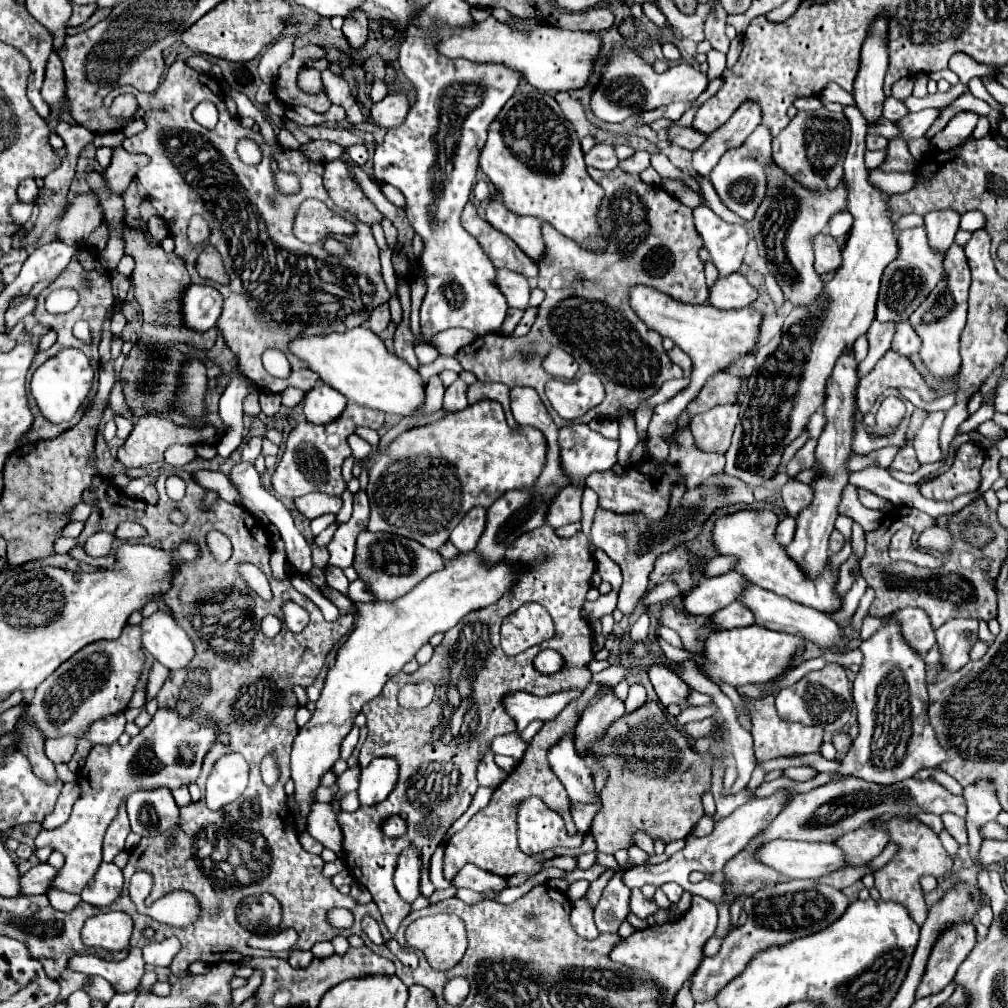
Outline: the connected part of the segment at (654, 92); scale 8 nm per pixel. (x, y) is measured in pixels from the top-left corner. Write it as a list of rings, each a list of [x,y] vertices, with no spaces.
[[[618,46],[610,64],[604,68],[600,86],[592,92],[592,112],[606,122],[622,122],[630,116],[640,116],[644,110],[666,106],[670,102],[692,102],[706,90],[706,86],[706,72],[700,72],[690,64],[676,64],[658,74],[636,52],[626,46]]]

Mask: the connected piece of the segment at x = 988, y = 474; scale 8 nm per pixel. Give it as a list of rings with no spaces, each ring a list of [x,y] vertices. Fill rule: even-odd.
[[[990,446],[988,452],[986,452],[984,466],[982,466],[982,486],[980,486],[980,492],[982,492],[982,494],[984,494],[984,492],[994,484],[994,480],[1000,476],[1000,472],[998,472],[998,462],[1000,462],[998,448],[996,448],[996,446]]]

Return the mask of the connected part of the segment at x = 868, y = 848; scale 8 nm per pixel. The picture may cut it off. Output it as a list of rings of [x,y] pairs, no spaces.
[[[862,826],[858,830],[852,830],[836,840],[836,844],[848,854],[848,864],[868,864],[874,860],[890,842],[890,834],[880,828]]]

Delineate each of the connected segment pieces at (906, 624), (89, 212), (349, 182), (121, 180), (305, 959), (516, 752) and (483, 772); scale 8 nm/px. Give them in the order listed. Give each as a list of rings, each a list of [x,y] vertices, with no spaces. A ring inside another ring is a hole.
[[[904,608],[904,610],[896,612],[896,618],[900,620],[902,634],[904,634],[906,642],[910,642],[910,646],[918,654],[926,654],[936,644],[934,628],[932,628],[930,618],[928,618],[928,614],[924,610]]]
[[[90,190],[86,194],[76,196],[66,208],[56,230],[56,240],[64,244],[84,244],[102,222],[104,210],[100,206],[100,196]]]
[[[336,158],[326,164],[324,186],[338,208],[348,210],[350,214],[358,216],[362,222],[374,224],[380,218],[376,206],[366,198],[362,188],[354,182],[344,158]]]
[[[114,146],[112,148],[112,162],[104,170],[106,188],[112,194],[120,194],[122,196],[126,192],[126,188],[130,186],[132,178],[136,176],[136,170],[140,166],[146,166],[146,164],[148,164],[148,158],[128,154],[122,146]]]
[[[294,950],[288,958],[288,962],[292,964],[293,968],[306,968],[314,958],[311,951]]]
[[[516,732],[514,734],[504,734],[504,736],[496,736],[492,746],[490,746],[496,754],[506,754],[512,756],[516,762],[520,762],[522,754],[528,748],[528,742],[524,742]]]
[[[488,750],[478,764],[478,782],[480,782],[480,786],[496,788],[496,786],[502,784],[504,778],[506,778],[506,774],[496,766],[496,762],[492,760],[492,750]]]

